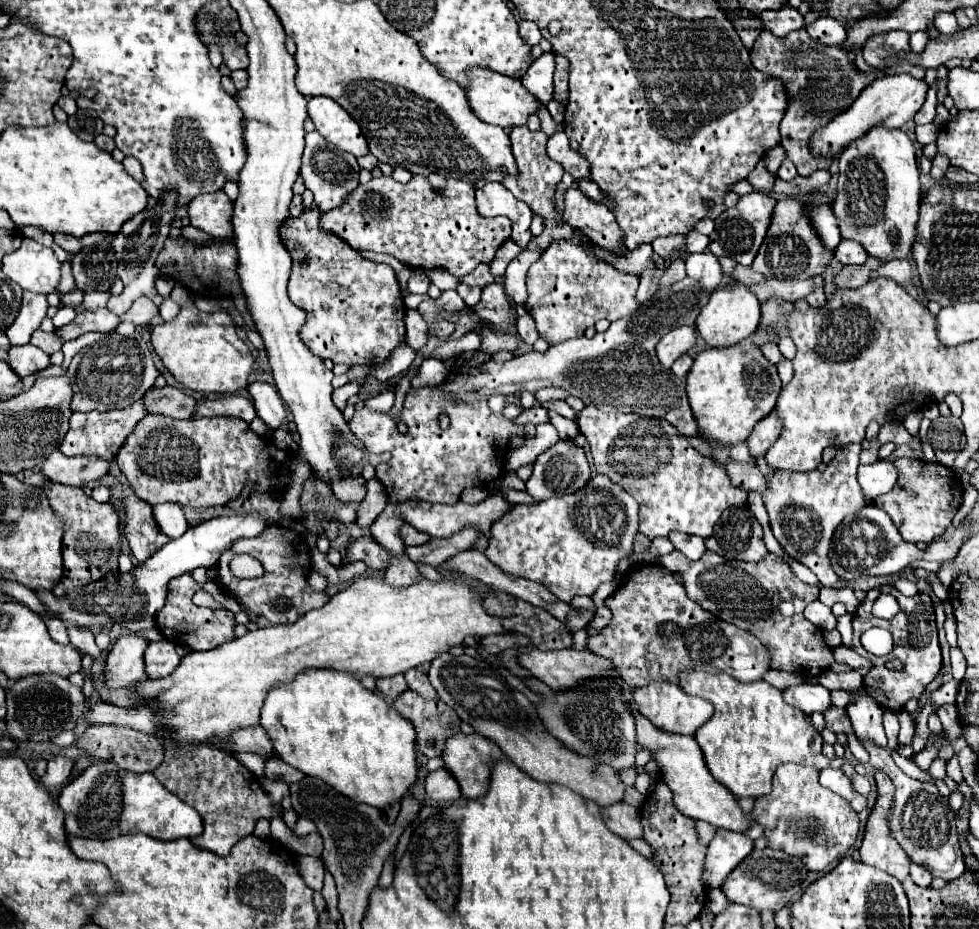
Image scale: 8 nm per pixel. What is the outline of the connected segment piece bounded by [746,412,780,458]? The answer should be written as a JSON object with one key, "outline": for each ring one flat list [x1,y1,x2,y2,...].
{"outline":[[770,412,762,422,758,422,758,426,754,426,752,434,746,440,746,444,750,448,750,456,758,458,760,454,766,454,766,450,776,442,778,434,780,434,778,418,774,412]]}

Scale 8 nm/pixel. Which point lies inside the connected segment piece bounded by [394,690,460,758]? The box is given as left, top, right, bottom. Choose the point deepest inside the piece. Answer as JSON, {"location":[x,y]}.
{"location":[434,721]}

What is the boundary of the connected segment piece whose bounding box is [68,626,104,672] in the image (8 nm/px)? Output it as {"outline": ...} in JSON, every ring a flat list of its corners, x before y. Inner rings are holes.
{"outline":[[70,628,70,644,76,648,76,650,80,650,82,654,88,654,88,656,92,656,96,662,100,662,102,664,102,670,100,672,104,672,104,652,96,646,96,642,94,642,94,634,90,632,90,630,86,630,86,628]]}

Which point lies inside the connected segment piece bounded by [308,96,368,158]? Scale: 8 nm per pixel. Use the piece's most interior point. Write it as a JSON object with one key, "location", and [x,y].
{"location":[332,121]}

